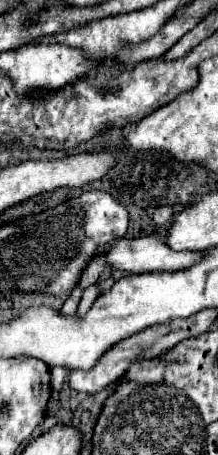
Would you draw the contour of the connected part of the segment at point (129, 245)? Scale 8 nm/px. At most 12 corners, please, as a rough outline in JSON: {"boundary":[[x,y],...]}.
{"boundary":[[162,235],[120,239],[106,251],[124,273],[186,269],[202,253],[172,251]]}

